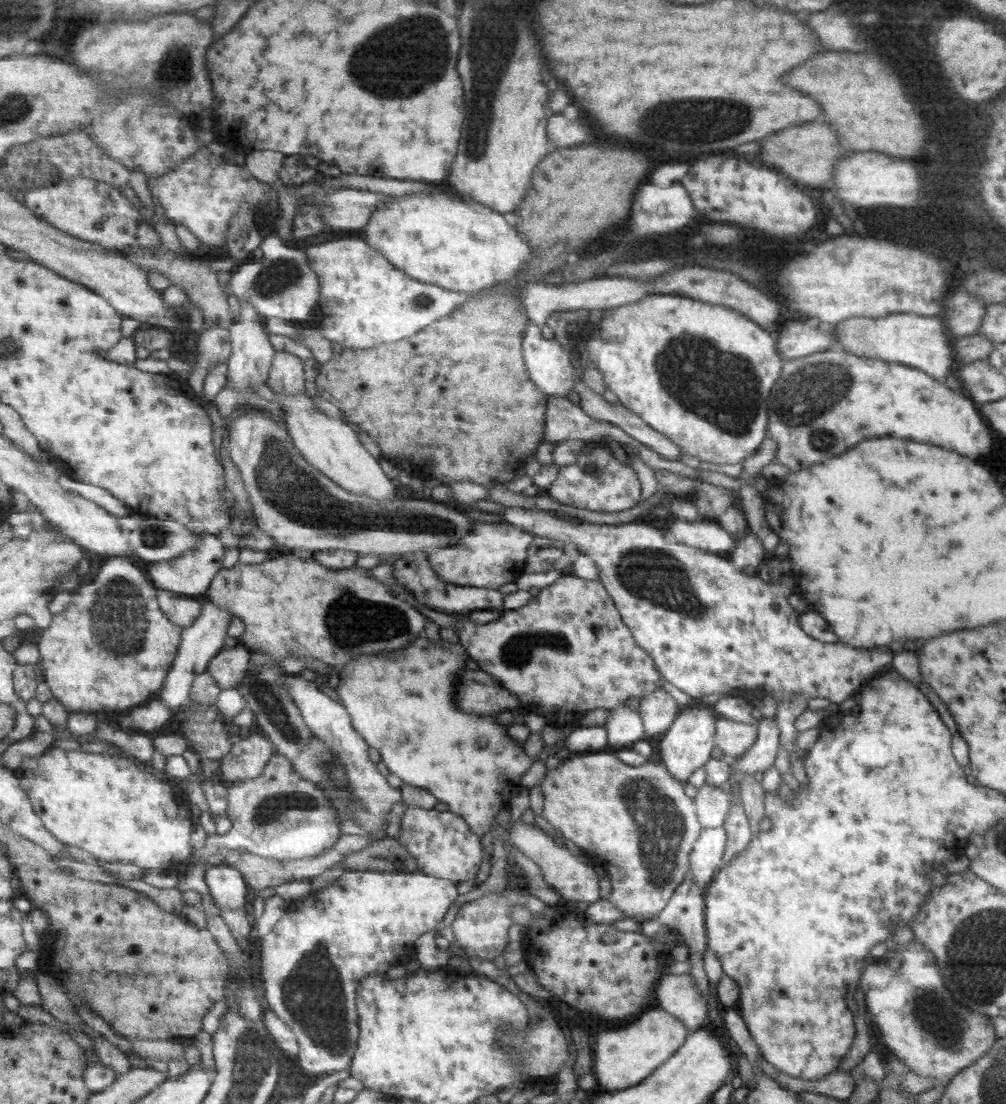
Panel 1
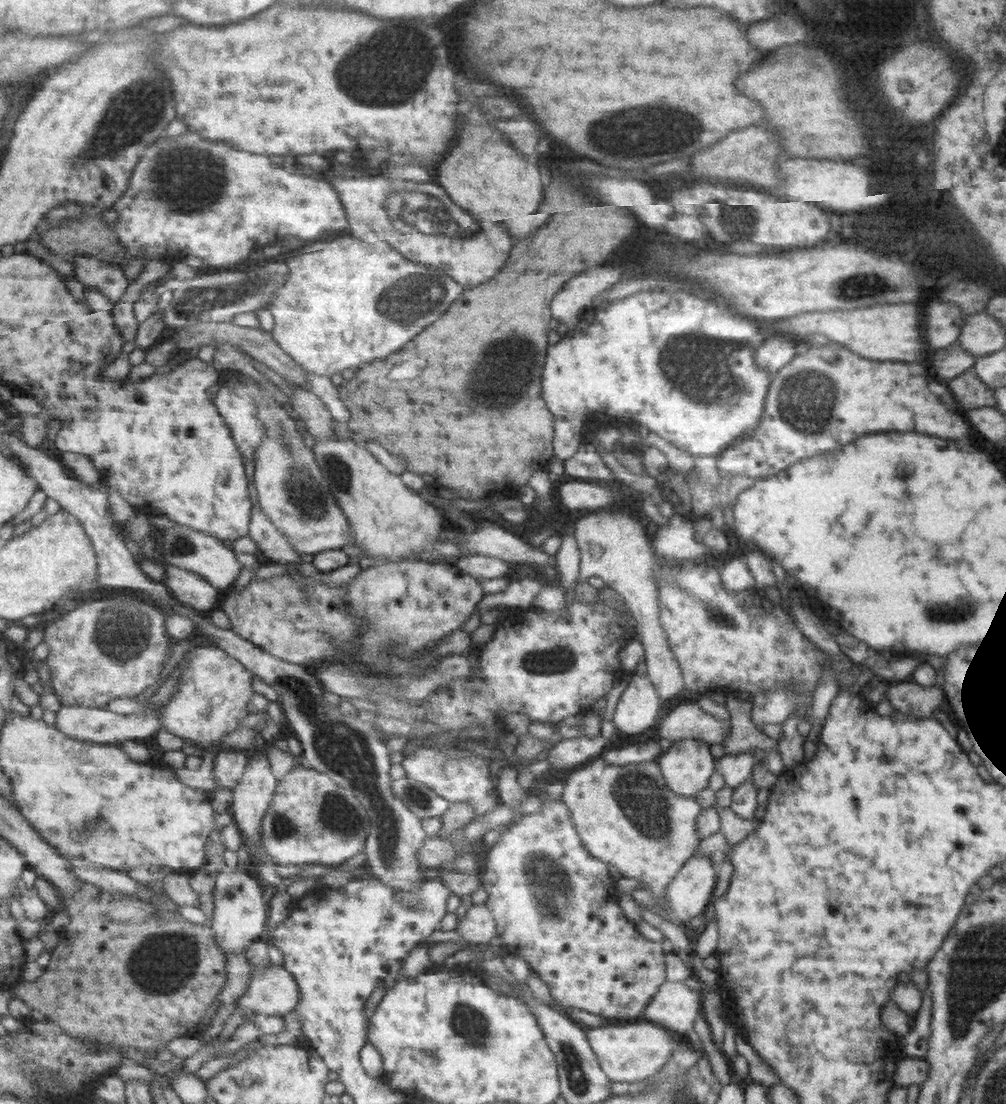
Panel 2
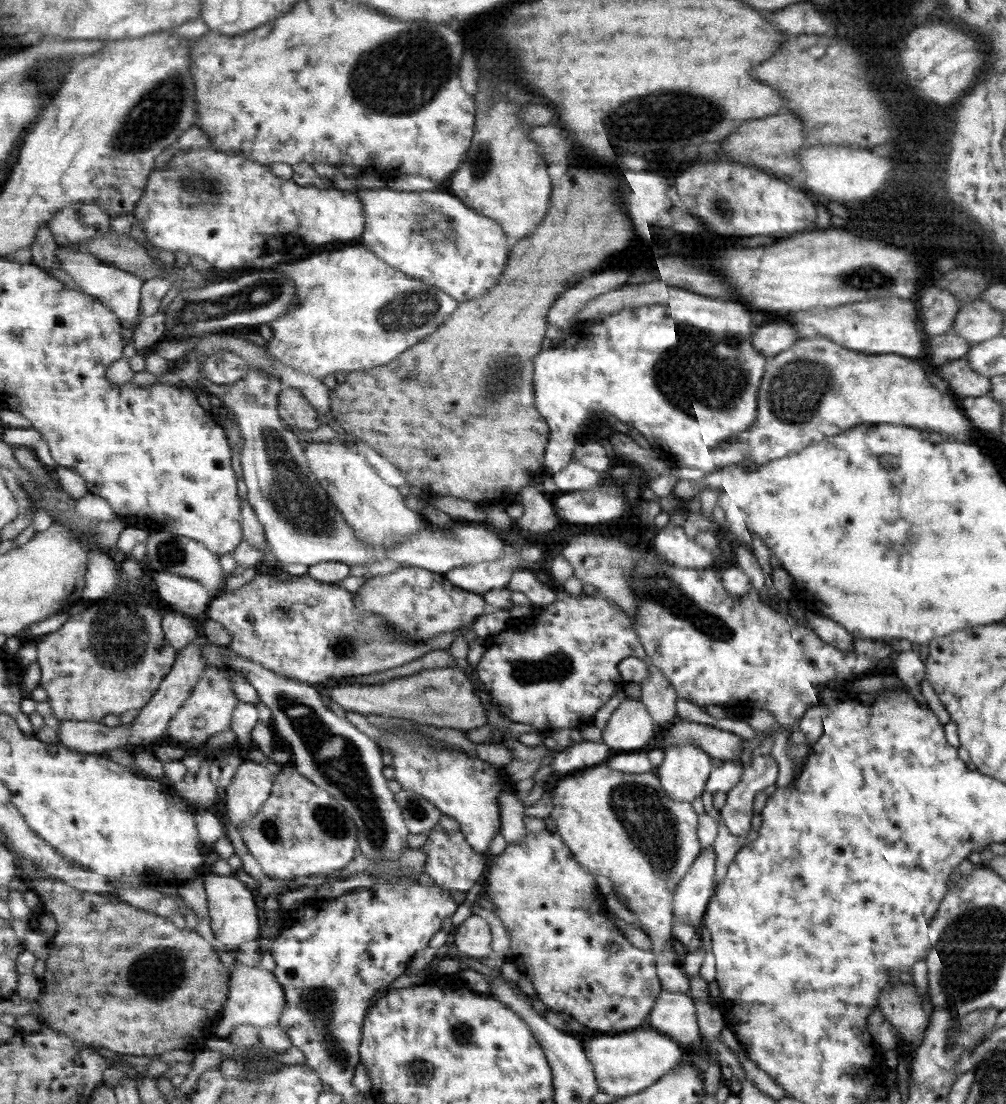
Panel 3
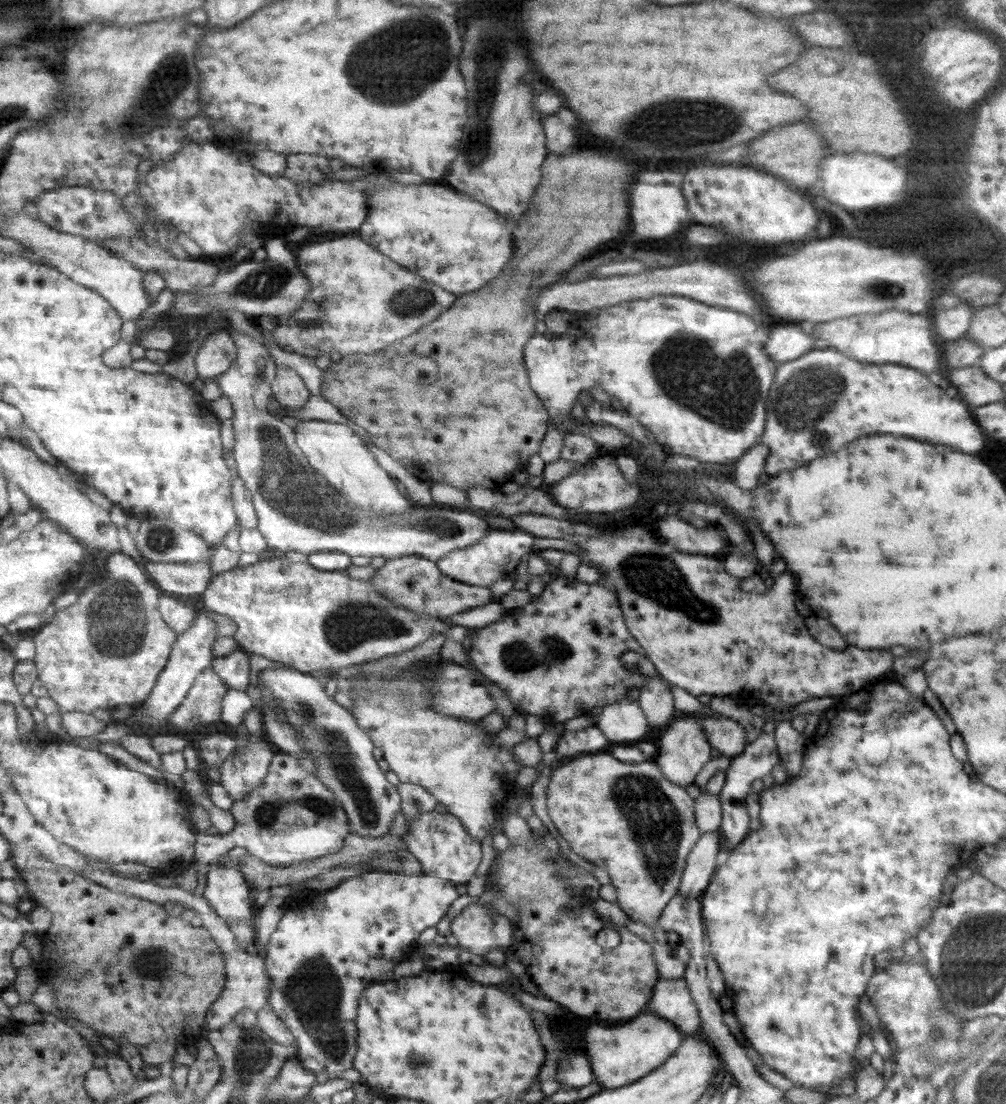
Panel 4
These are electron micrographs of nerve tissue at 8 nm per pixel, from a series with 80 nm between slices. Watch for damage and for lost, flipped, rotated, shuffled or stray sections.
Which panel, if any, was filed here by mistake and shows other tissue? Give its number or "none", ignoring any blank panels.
none

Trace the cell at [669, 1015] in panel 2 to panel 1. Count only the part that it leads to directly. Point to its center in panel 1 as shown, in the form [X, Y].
[676, 994]

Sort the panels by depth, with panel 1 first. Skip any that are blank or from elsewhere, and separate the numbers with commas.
1, 4, 3, 2

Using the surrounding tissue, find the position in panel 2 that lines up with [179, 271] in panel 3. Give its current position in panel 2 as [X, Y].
[165, 263]

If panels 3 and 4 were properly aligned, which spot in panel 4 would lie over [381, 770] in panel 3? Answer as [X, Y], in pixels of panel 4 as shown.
[377, 760]

